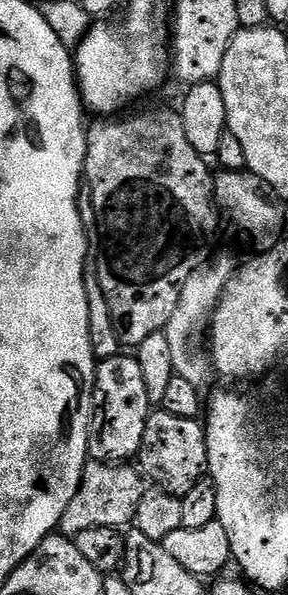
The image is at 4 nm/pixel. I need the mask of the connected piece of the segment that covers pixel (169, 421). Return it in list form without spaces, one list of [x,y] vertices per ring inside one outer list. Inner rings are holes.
[[[163,409],[154,410],[143,435],[139,467],[148,482],[160,490],[178,497],[191,493],[195,485],[203,482],[209,469],[204,426],[196,419],[175,417]]]

